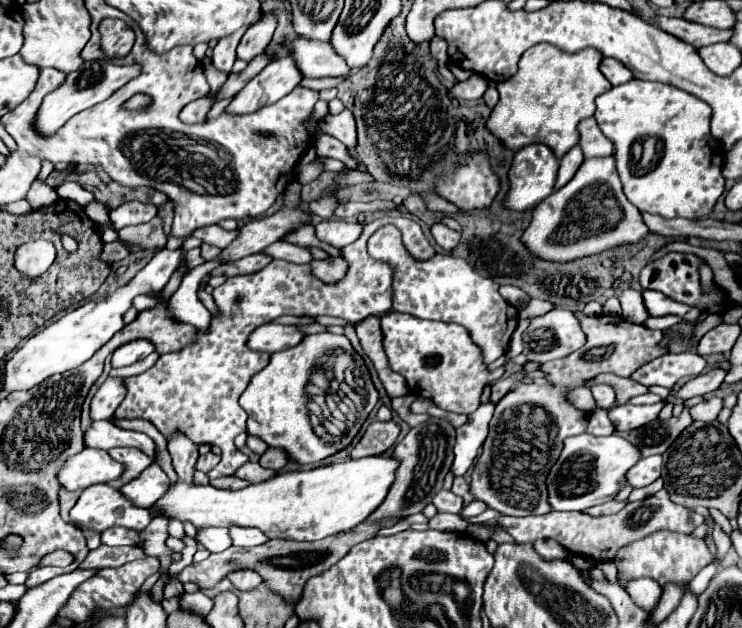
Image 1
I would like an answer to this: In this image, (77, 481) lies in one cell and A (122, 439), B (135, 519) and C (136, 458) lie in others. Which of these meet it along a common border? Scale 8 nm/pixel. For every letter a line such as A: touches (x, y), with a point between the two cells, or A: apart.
A: touches (96, 448)
B: touches (94, 483)
C: touches (118, 463)

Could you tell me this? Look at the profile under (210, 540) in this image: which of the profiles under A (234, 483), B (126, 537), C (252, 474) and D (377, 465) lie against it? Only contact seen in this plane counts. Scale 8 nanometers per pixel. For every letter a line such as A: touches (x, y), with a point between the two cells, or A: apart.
A: apart
B: apart
C: apart
D: touches (213, 527)

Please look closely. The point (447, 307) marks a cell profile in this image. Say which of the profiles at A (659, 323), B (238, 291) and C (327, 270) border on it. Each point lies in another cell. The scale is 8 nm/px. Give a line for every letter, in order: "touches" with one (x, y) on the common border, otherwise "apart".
A: apart
B: touches (388, 262)
C: apart

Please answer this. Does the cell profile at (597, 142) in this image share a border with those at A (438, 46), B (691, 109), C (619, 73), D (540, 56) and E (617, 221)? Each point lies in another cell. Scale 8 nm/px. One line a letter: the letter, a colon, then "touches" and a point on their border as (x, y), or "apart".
A: apart
B: touches (604, 134)
C: apart
D: touches (578, 130)
E: touches (598, 156)

